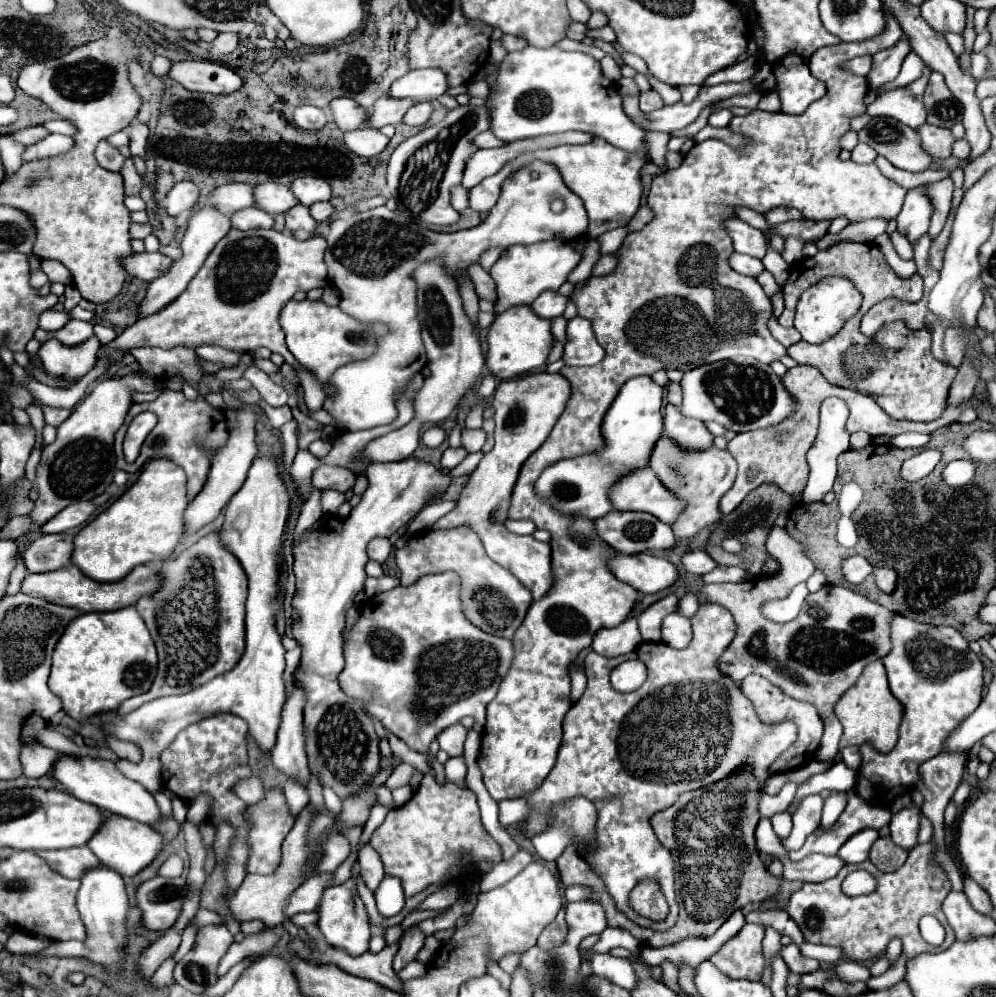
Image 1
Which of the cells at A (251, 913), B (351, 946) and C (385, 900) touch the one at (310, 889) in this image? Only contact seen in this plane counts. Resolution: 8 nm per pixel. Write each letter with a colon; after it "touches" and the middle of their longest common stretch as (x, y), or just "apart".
A: touches (287, 899)
B: touches (321, 897)
C: apart

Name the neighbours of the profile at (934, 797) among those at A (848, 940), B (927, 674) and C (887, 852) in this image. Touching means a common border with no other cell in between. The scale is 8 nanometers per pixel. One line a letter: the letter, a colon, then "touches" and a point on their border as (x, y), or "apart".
A: touches (938, 866)
B: touches (918, 769)
C: apart

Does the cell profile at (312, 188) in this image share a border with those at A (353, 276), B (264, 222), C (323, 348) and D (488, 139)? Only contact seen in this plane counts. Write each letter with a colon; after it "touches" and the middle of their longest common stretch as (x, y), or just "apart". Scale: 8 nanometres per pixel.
A: apart
B: apart
C: apart
D: apart

